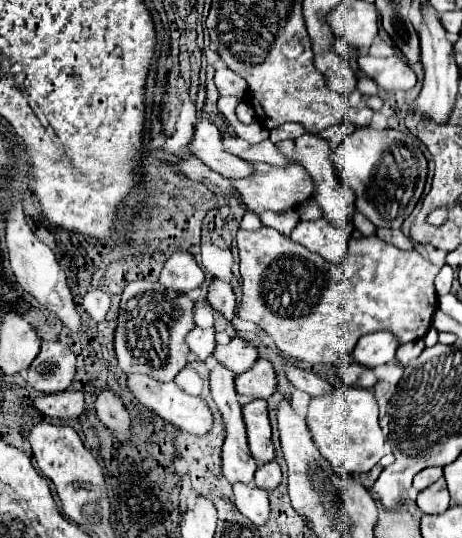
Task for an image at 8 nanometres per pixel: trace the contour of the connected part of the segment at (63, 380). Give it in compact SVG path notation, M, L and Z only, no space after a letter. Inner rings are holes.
M43 341L41 353L27 369L27 385L39 395L67 391L75 377L75 355L61 343Z

